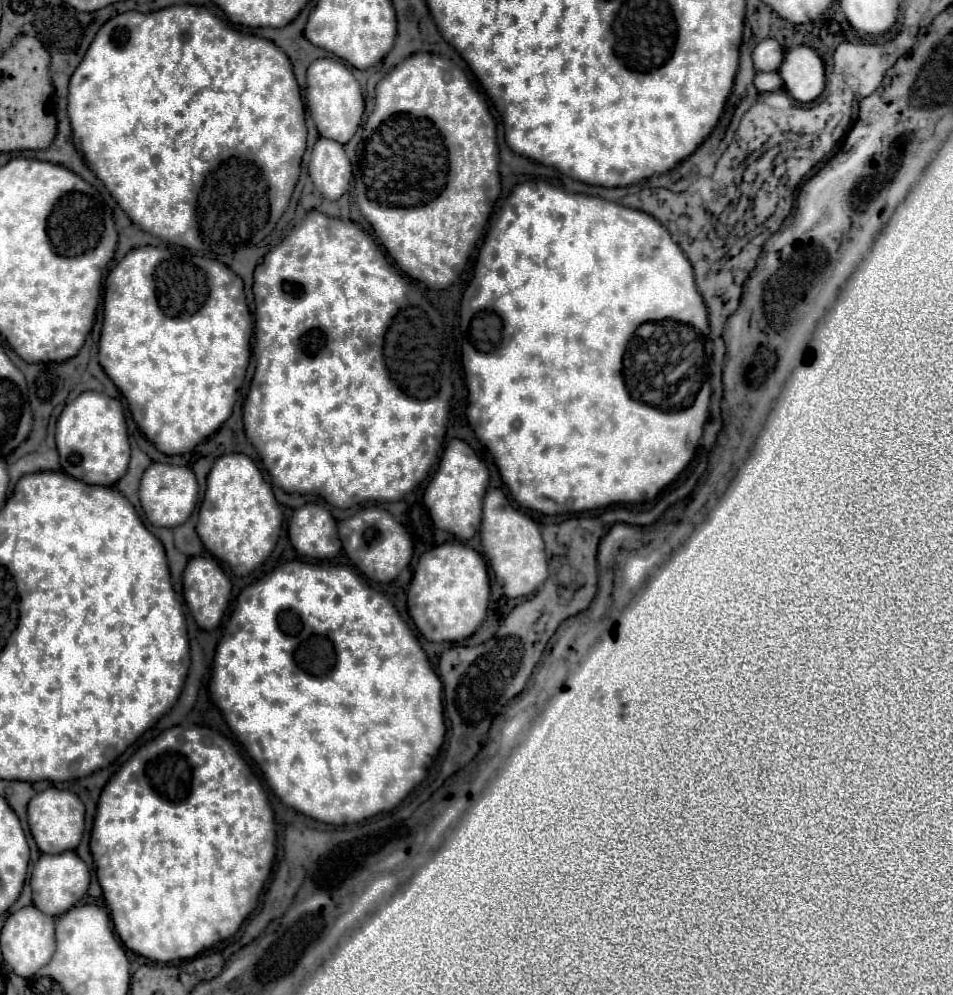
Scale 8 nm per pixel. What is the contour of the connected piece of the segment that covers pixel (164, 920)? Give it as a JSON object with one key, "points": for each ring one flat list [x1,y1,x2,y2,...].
{"points":[[173,726,139,748,135,756,119,768,119,772,107,782,97,804,97,814,95,814,93,832,91,832,91,854,97,866,97,878,101,882,105,902,111,912,111,920,115,924,115,932,119,934,119,938,129,950,145,958,159,960,159,962,185,960,211,948,215,942,227,940,239,930,241,922,257,906,259,894,271,872,271,862,275,856,275,818,273,818,269,800,267,800,267,810,265,810,265,800,267,798,265,798,263,786,259,784,251,768,245,764,235,742,231,742,229,738,225,738,223,734,211,728]]}

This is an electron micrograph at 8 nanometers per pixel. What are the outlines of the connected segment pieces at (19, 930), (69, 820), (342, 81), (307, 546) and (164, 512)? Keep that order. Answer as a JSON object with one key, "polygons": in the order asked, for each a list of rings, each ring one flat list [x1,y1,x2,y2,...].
{"polygons":[[[25,906,13,912,3,924,1,950,3,950,3,960,13,968,17,976,31,978,31,974,43,968,51,960,51,954,55,952,55,920,37,910,35,906]],[[49,786,31,798,27,814,29,814,31,834,41,852,61,854,63,850,75,850,79,846,85,830,85,806,77,794]],[[331,58,315,60,307,70,307,90,305,90,309,114,321,136,331,138,339,144,347,144,359,128,359,122,365,112,365,102,361,86,355,76,341,62]],[[305,504,294,511,289,540,299,554,318,560,335,558,341,550,337,523,321,504]],[[153,462,145,470,139,486,139,498,147,514,147,520,153,526,165,526,165,528,175,528,191,516,197,504,197,494,199,494,199,486,197,486,195,474,189,468,161,464,161,462]]]}

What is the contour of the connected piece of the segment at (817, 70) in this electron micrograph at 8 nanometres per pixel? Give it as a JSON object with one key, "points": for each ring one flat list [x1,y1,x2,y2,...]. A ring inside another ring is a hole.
{"points":[[809,46,791,48,783,58,779,74,785,82,787,92,797,102,812,102,825,88,823,61]]}

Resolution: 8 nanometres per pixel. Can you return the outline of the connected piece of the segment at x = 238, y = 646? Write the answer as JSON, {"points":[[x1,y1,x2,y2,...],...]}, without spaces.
{"points":[[279,539,265,565,275,568,242,589,241,594,237,596,237,606,225,626,221,642,217,644,213,660,213,676,209,682,211,696,221,708,229,728,237,734,239,742,247,748,249,756,257,762,257,766,265,774,267,784,289,808,305,816,311,816,319,822,337,824,337,826,361,822,379,812,389,812,425,778,427,768,435,760,445,740,445,720,443,720,443,702,441,702,443,684,433,672,429,658,419,646,415,632,409,628,407,622,403,622,391,600,385,594,375,592,375,588,371,588,361,574,357,574,349,566,313,564,302,562,298,558,275,566,279,563,278,560]]}

